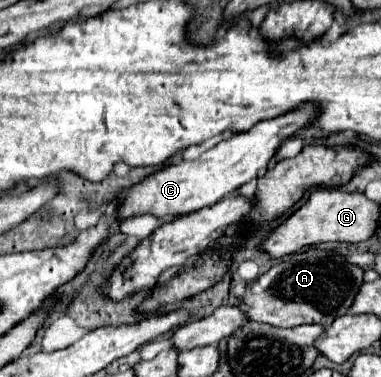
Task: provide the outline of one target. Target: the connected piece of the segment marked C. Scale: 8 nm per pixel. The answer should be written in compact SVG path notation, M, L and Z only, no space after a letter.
M308 103L292 113L280 115L276 119L260 121L250 131L234 135L226 141L220 141L216 147L208 149L194 161L180 161L178 165L168 165L140 183L126 189L122 195L118 195L116 201L116 217L118 219L130 219L136 215L152 215L152 217L166 217L174 215L180 217L184 213L192 213L202 207L210 207L218 201L222 201L226 195L234 193L240 185L256 179L266 171L268 161L274 157L276 149L282 141L292 137L296 131L304 129L316 115L316 107L310 107Z

